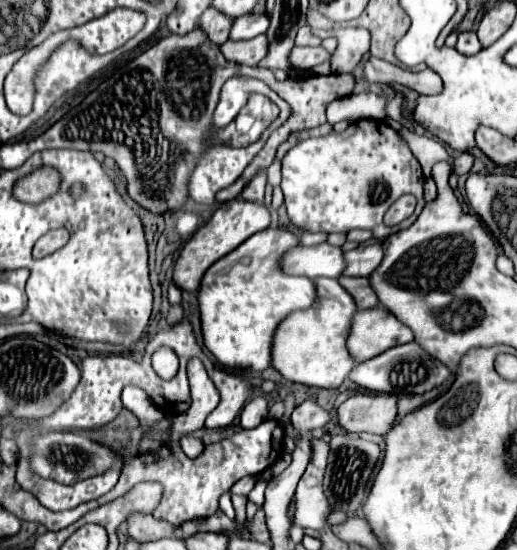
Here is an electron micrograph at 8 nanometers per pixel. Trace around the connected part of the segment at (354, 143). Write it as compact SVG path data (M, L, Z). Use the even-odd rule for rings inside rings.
M359 119L353 121L343 133L331 131L323 137L309 137L305 141L299 141L293 149L287 151L283 157L283 179L281 189L285 195L285 207L289 219L303 231L309 233L349 233L351 229L371 229L375 237L385 239L401 229L407 229L413 225L413 221L419 217L425 201L423 201L423 171L419 161L409 151L407 143L399 137L395 129L391 129L385 121L377 119ZM401 195L415 195L417 197L417 209L415 213L405 219L405 225L385 227L383 215L385 211L401 197Z

